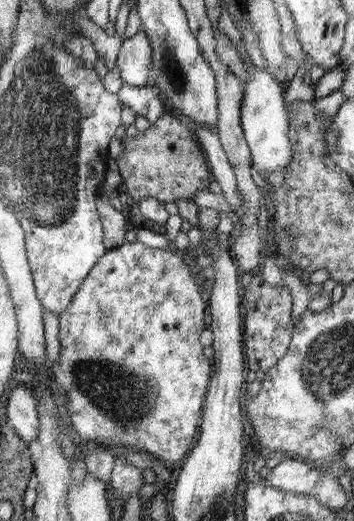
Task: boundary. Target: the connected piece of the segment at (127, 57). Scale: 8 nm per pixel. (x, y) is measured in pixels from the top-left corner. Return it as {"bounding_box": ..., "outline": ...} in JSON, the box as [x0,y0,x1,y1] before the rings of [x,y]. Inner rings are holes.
{"bounding_box":[117,29,152,87],"outline":[[[140,29],[132,37],[124,39],[120,47],[117,67],[123,83],[133,87],[148,85],[152,76],[152,45],[148,33]]]}

